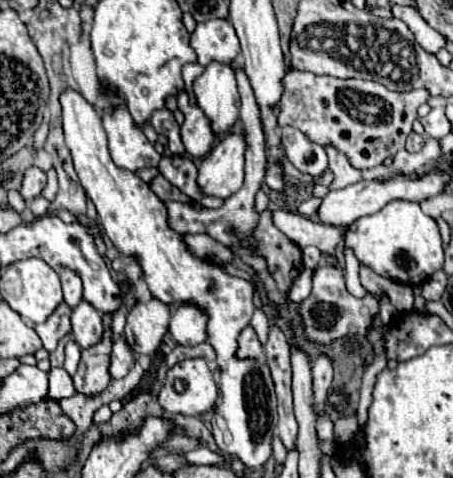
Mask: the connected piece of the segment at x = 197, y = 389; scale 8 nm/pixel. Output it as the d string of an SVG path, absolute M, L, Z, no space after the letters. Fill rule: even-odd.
M192 358L176 364L166 374L166 384L160 392L160 404L168 412L178 412L184 416L200 416L214 408L218 396L216 382L208 370L204 358ZM176 380L184 380L186 390L178 394L174 390Z

